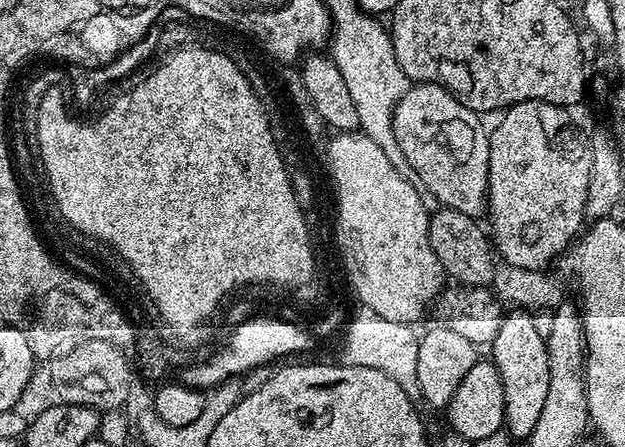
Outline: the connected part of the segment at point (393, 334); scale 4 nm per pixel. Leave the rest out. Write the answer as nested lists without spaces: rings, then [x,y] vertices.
[[[368,306],[358,307],[355,317],[346,325],[345,340],[337,358],[338,365],[347,367],[367,367],[383,371],[404,389],[411,402],[420,403],[420,385],[417,379],[419,347],[418,333],[408,323],[386,320]]]

